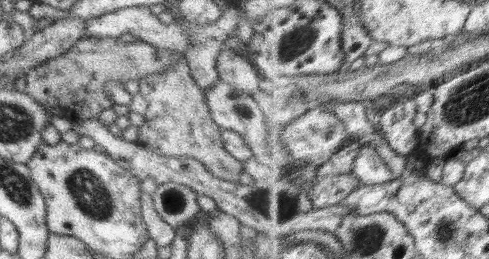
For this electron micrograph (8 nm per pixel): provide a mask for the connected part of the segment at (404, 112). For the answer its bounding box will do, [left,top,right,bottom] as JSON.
[380,96,421,156]

